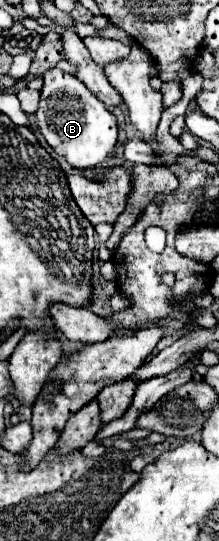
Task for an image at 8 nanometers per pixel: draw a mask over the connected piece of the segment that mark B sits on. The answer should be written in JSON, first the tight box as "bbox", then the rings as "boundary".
{"bbox":[34,68,116,170],"boundary":[[[60,68],[44,72],[40,106],[34,116],[46,142],[76,170],[90,170],[100,166],[116,146],[116,116],[76,76],[66,74]]]}

